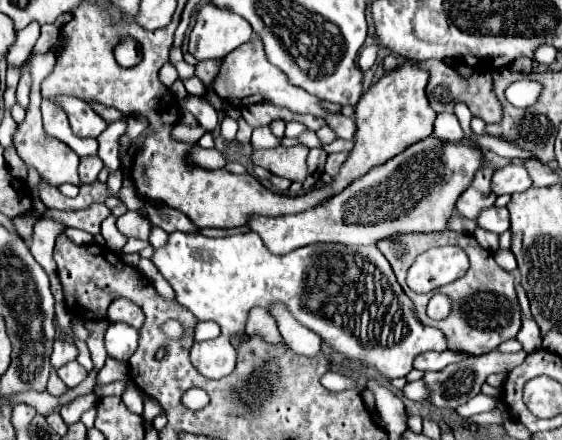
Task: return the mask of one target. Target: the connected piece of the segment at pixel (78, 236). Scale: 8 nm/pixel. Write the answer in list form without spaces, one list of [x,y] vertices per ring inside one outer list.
[[[67,227],[67,229],[65,229],[65,235],[67,235],[73,243],[77,243],[77,245],[89,245],[89,243],[93,243],[93,237],[91,237],[89,233],[81,231],[81,229]]]

